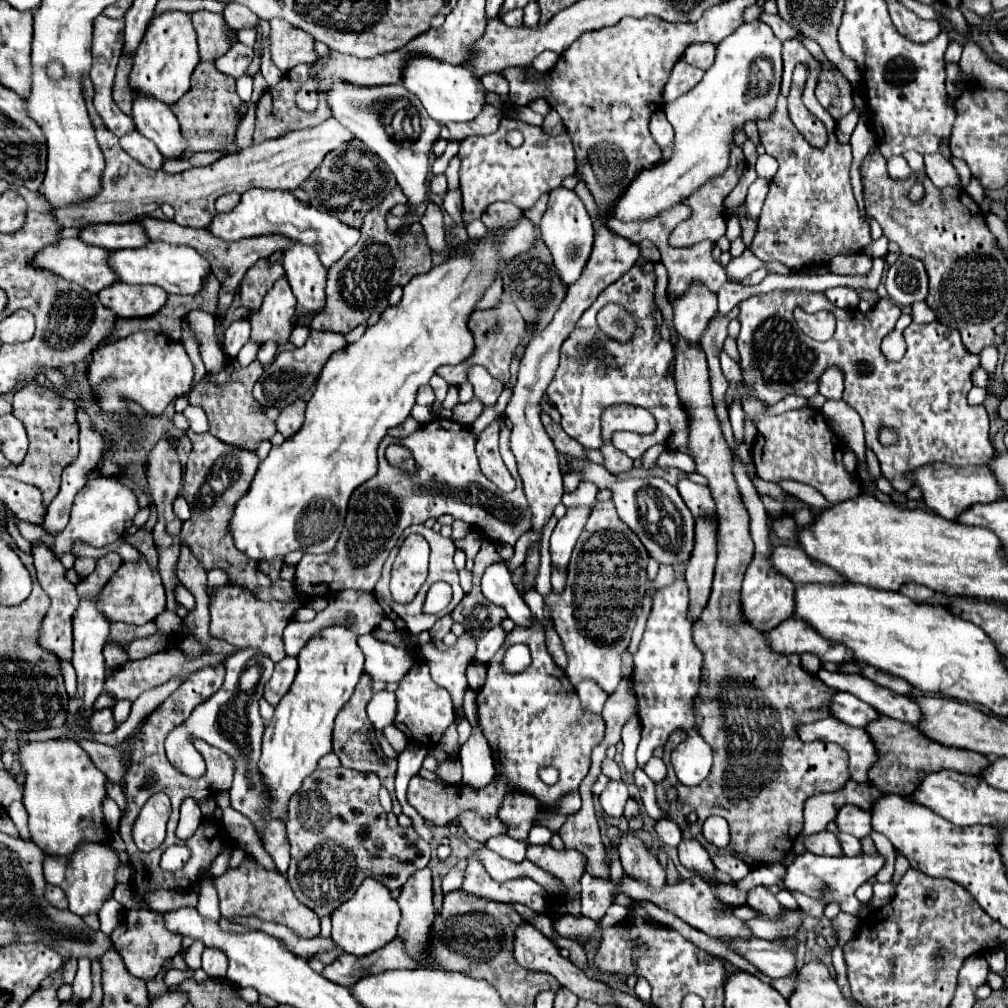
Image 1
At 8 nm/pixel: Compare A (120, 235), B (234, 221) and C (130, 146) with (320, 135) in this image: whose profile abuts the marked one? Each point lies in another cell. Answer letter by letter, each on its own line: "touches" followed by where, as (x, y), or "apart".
A: touches (107, 223)
B: touches (266, 188)
C: touches (136, 158)

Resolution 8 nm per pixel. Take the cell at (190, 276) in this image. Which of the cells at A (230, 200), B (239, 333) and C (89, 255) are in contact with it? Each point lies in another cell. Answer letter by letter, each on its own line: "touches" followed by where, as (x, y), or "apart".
A: apart
B: apart
C: touches (110, 268)

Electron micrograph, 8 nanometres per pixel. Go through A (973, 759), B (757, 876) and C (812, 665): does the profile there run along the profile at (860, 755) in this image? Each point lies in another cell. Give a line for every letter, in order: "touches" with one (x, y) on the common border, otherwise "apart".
A: touches (875, 752)
B: apart
C: apart

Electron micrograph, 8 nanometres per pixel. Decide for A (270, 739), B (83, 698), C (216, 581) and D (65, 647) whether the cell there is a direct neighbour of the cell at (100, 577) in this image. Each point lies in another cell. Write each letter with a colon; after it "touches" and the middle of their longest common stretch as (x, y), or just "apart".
A: apart
B: touches (90, 594)
C: apart
D: touches (76, 592)

